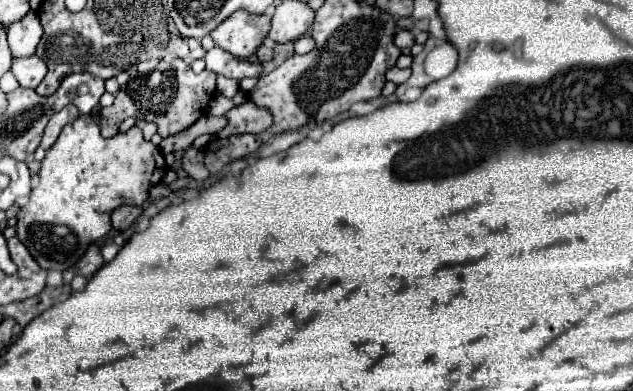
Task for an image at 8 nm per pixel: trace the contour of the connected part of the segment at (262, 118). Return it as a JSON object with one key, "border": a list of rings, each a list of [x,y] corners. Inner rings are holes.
{"border":[[[251,100],[231,108],[225,116],[227,116],[227,126],[215,134],[217,138],[227,138],[231,134],[245,134],[245,132],[259,134],[271,124],[271,114],[265,108],[251,104]]]}

